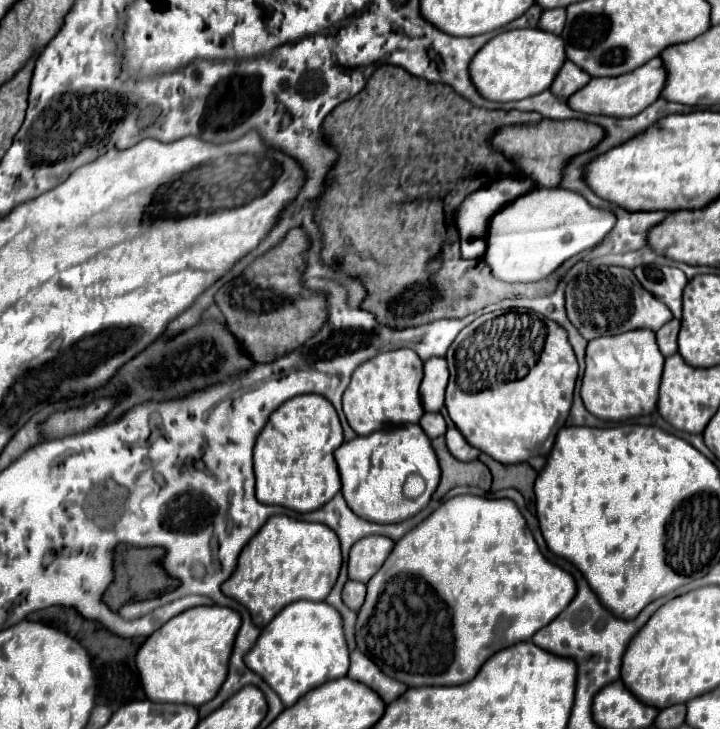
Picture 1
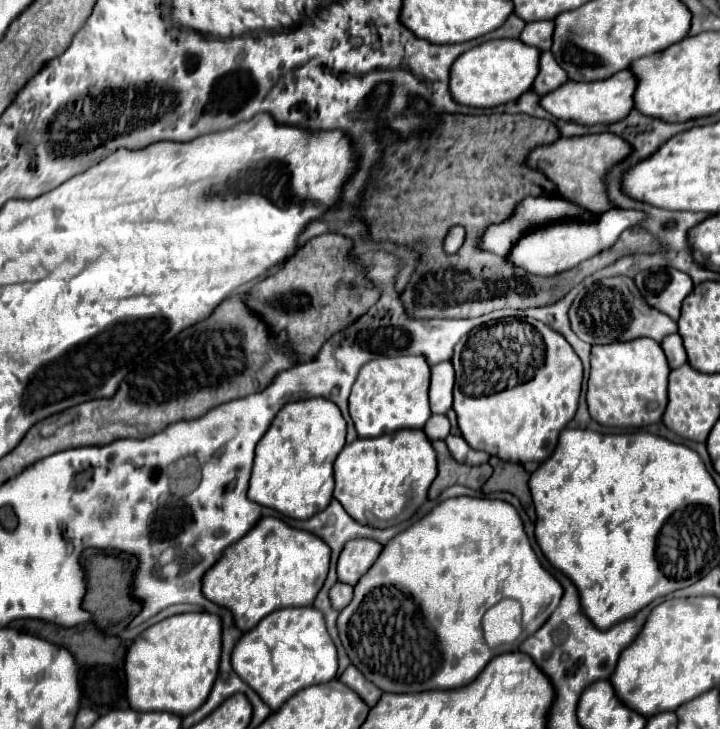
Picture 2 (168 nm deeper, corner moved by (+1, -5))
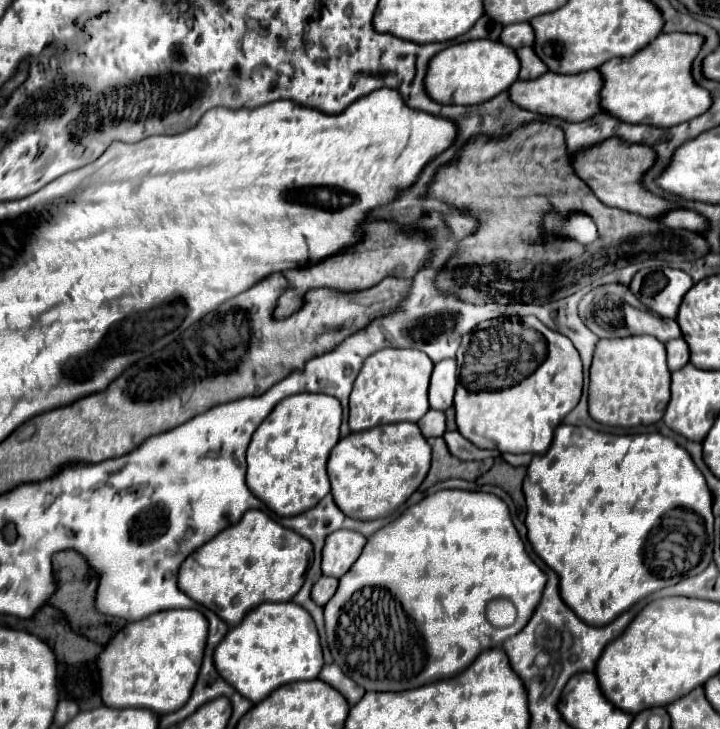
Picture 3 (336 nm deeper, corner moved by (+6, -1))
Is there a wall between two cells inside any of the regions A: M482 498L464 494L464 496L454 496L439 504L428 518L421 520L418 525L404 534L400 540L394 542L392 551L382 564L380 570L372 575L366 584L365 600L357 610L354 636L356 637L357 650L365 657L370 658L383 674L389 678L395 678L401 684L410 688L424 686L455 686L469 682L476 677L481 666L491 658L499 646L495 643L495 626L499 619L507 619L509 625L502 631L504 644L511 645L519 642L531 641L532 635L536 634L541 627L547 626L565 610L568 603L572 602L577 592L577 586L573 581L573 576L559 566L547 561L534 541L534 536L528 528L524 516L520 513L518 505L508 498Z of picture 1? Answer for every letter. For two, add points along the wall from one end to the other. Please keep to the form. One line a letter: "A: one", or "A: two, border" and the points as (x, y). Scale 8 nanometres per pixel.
A: one

